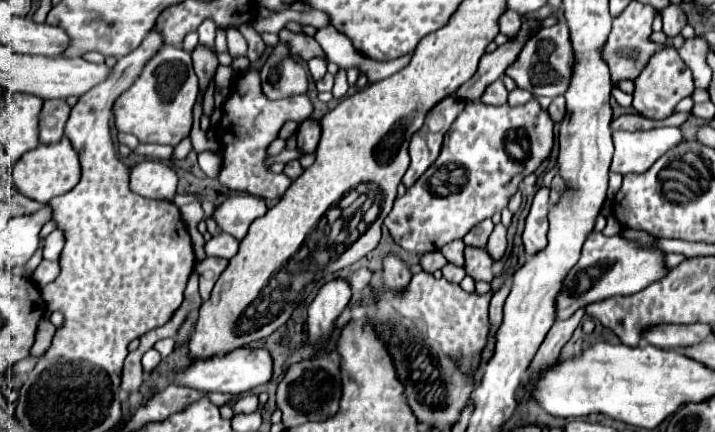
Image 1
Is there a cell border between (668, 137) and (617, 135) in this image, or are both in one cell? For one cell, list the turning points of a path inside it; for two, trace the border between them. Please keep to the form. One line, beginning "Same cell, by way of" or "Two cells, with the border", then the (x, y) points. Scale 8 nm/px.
Same cell, by way of (642, 146)

